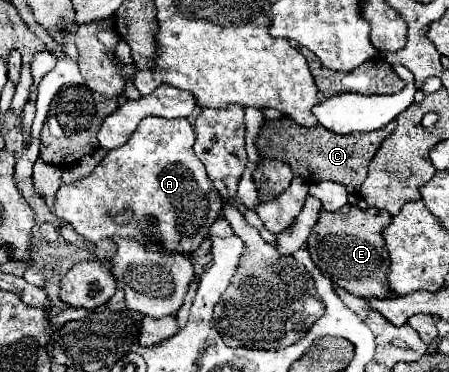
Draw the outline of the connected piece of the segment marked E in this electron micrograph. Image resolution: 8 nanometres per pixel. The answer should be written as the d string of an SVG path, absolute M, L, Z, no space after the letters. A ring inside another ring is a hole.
M345 205L333 213L321 211L315 227L307 239L307 251L313 263L321 269L325 277L329 277L335 285L357 297L377 297L385 299L391 295L387 287L387 271L389 271L389 255L385 249L385 239L381 235L383 227L391 221L387 211L379 209L359 209L357 205Z

